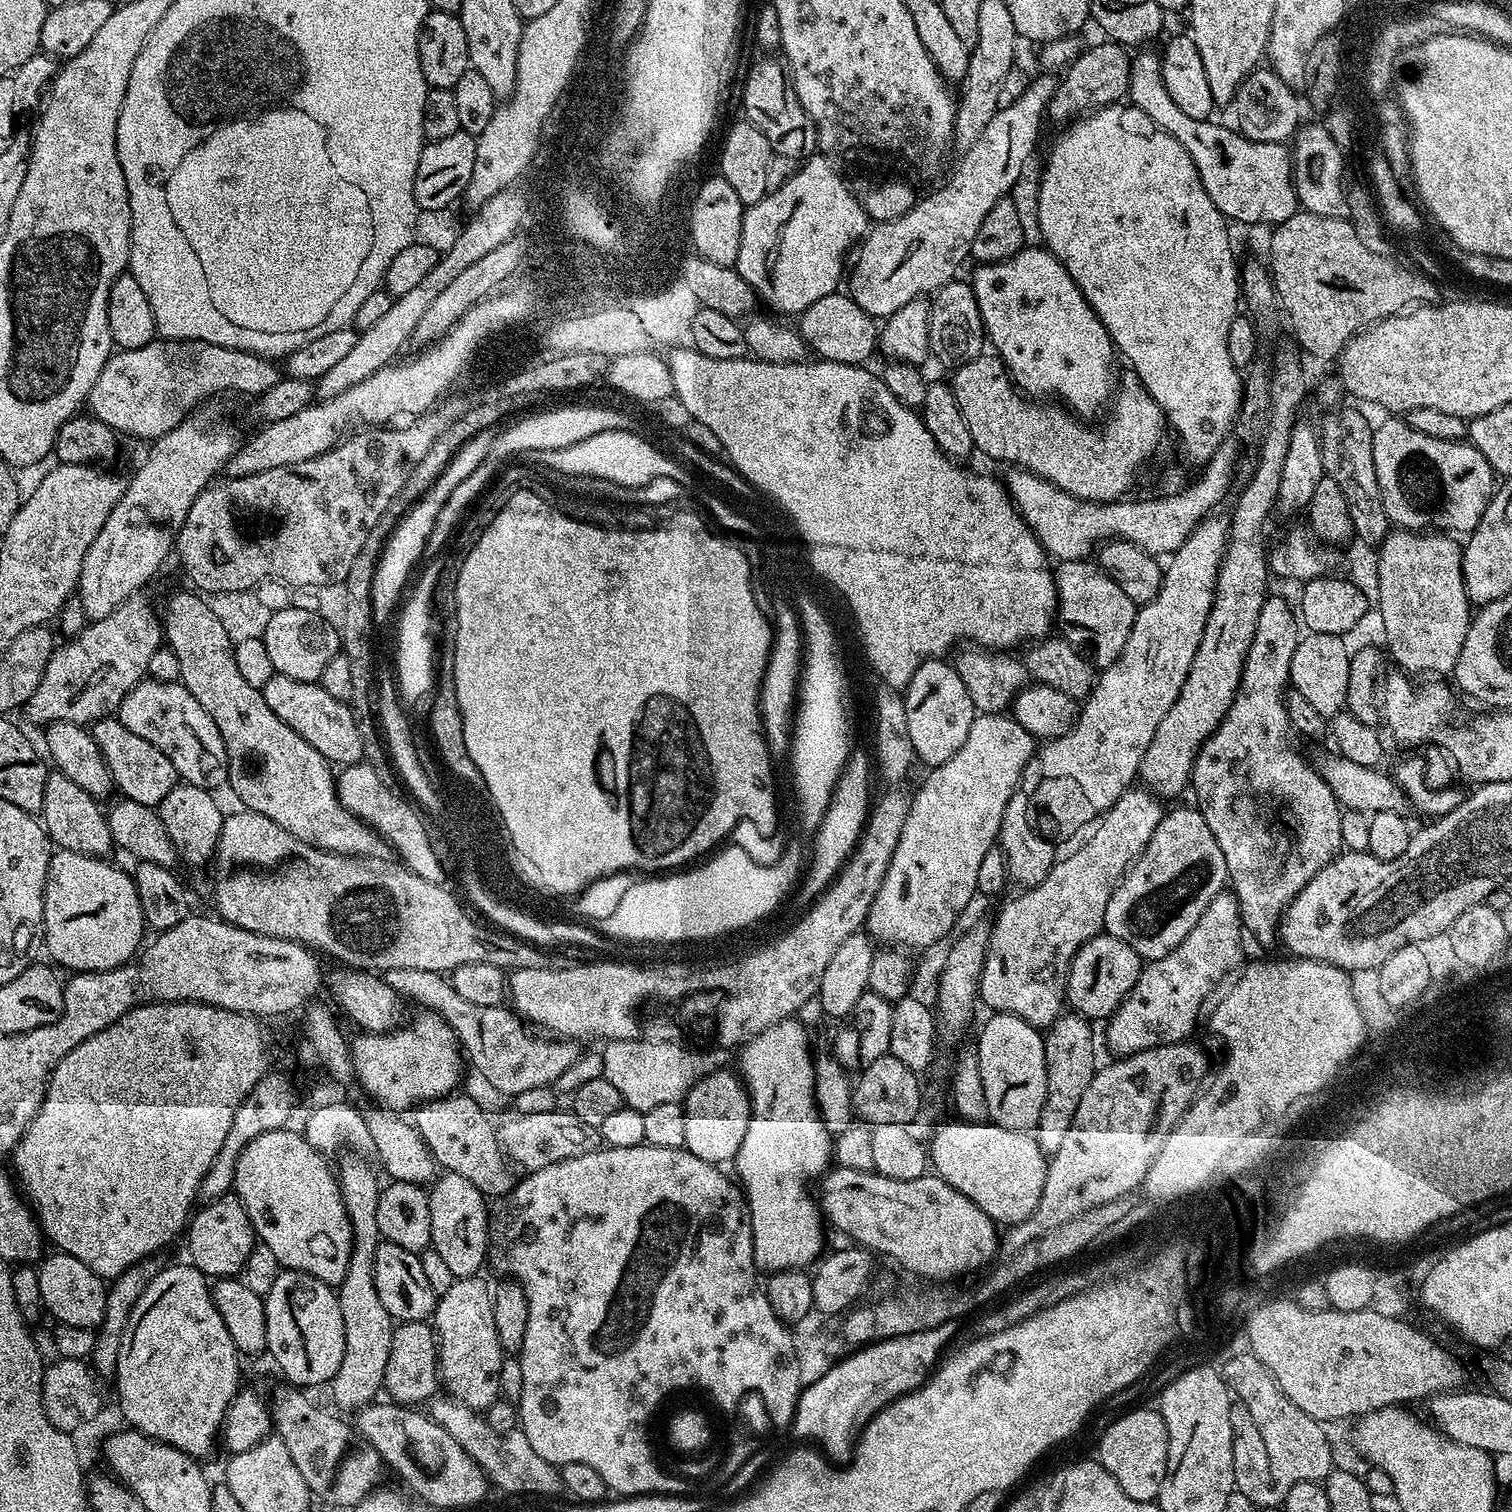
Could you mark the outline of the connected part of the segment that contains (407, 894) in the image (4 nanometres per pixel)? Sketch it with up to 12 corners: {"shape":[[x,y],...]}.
{"shape":[[225,815],[221,920],[349,969],[539,968],[403,863]]}

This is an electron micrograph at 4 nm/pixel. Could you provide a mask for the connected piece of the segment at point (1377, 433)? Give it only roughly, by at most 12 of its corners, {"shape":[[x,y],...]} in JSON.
{"shape":[[1372,430],[1400,530],[1470,534],[1494,491],[1471,442]]}

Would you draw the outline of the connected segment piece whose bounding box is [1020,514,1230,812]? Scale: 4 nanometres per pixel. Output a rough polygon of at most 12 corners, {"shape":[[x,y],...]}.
{"shape":[[1227,515],[1208,516],[1139,605],[1076,725],[1020,780],[1078,776],[1113,808],[1096,734],[1146,746],[1174,706],[1216,593]]}

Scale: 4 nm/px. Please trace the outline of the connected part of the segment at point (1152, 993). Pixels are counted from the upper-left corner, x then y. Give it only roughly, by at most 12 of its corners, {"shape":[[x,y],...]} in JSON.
{"shape":[[1225,890],[1145,963],[1107,1021],[1113,1057],[1189,1039],[1240,960]]}

